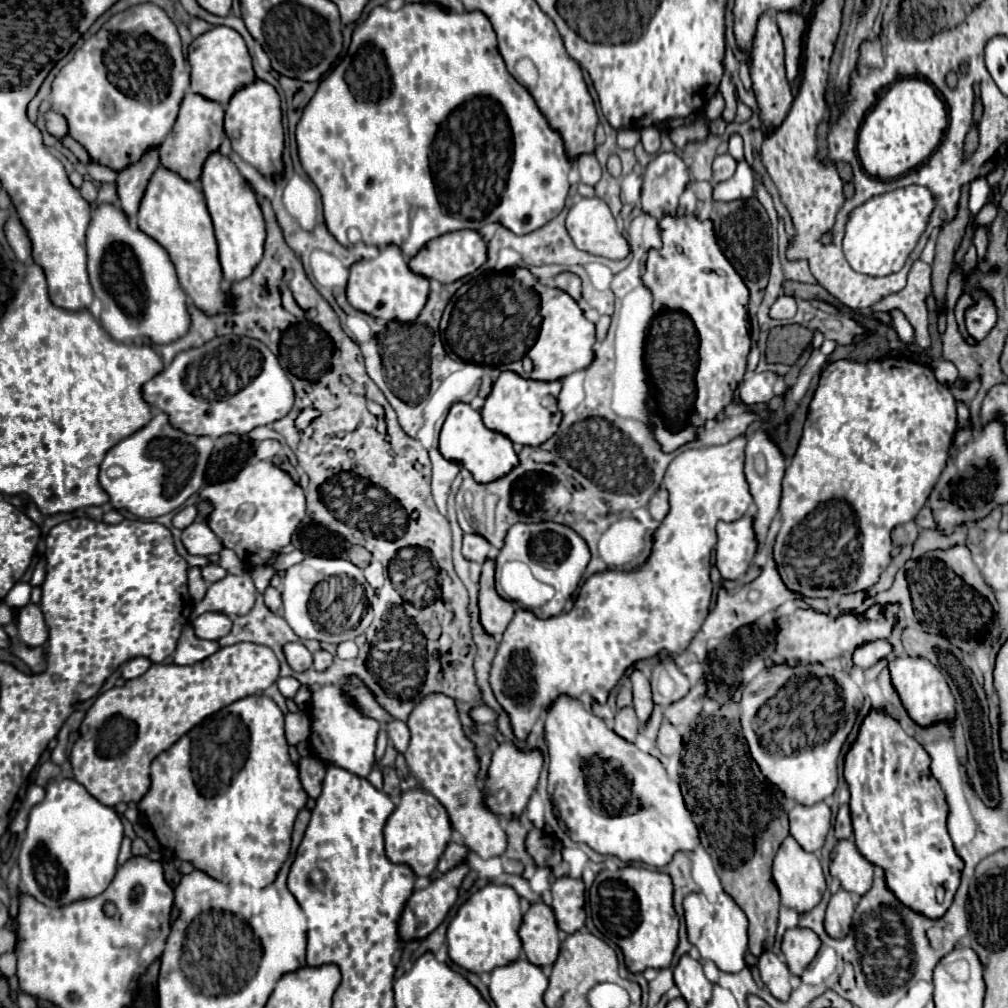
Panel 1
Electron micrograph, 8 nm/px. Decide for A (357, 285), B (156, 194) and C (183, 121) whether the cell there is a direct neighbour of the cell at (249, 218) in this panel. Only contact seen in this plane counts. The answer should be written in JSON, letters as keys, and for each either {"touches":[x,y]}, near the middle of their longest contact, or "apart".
{"A":"apart","B":{"touches":[213,230]},"C":{"touches":[204,163]}}

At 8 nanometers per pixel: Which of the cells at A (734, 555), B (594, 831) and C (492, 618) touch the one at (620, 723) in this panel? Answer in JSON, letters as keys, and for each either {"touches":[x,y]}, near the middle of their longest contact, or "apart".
{"A":"apart","B":{"touches":[621,736]},"C":"apart"}

